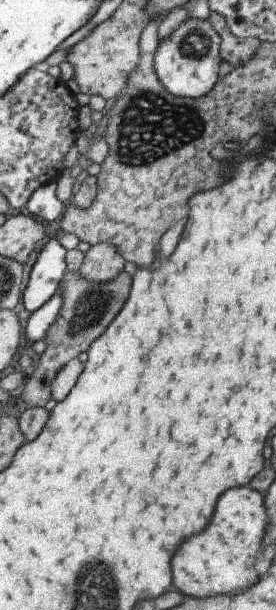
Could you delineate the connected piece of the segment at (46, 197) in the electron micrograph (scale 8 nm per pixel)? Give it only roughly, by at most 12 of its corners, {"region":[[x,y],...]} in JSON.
{"region":[[56,182],[36,188],[22,211],[51,222],[63,212]]}

